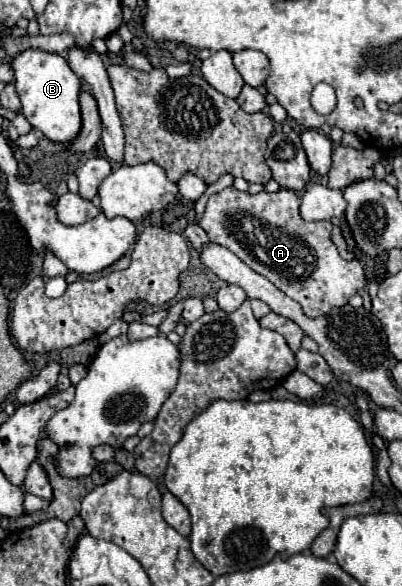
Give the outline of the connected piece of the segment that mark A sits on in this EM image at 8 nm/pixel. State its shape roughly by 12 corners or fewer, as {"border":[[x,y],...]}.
{"border":[[294,190],[210,196],[198,224],[308,318],[366,286]]}

